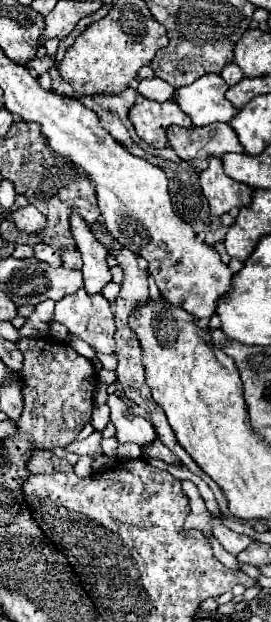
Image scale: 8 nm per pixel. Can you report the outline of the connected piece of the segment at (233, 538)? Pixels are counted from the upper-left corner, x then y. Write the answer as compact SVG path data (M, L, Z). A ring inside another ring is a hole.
M210 514L210 526L212 526L214 538L222 544L222 548L228 550L228 552L234 554L234 556L236 556L236 552L242 552L242 550L252 542L252 538L248 538L246 534L236 534L236 532L232 532L228 526L224 526L222 518L218 518L218 516L214 516L214 514Z

